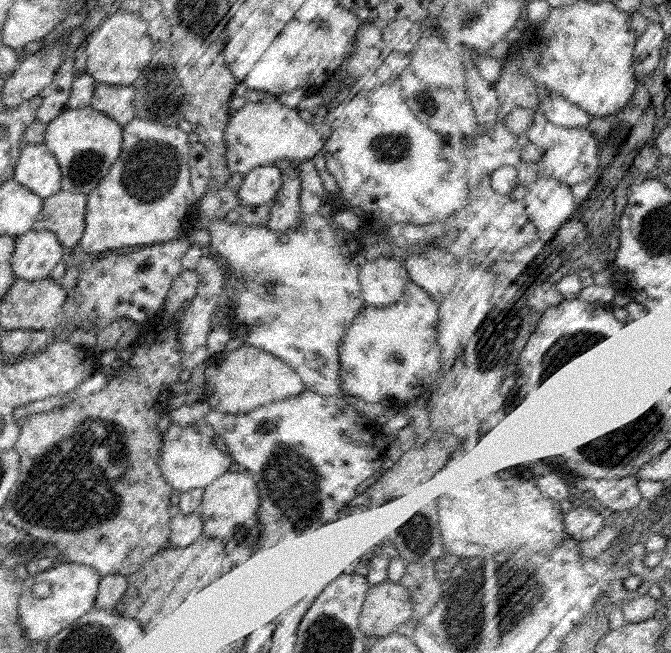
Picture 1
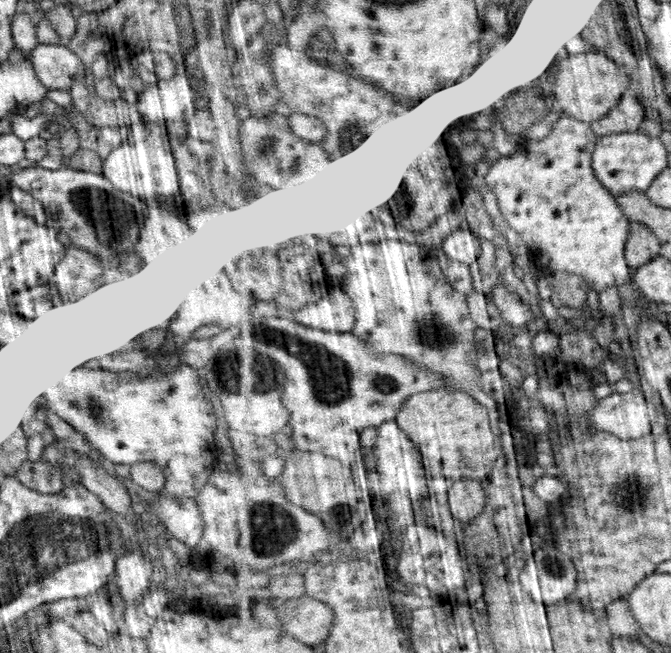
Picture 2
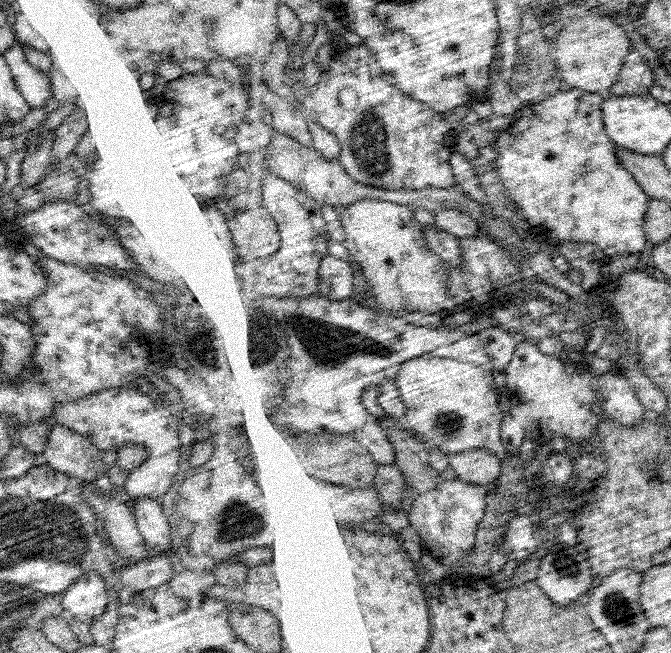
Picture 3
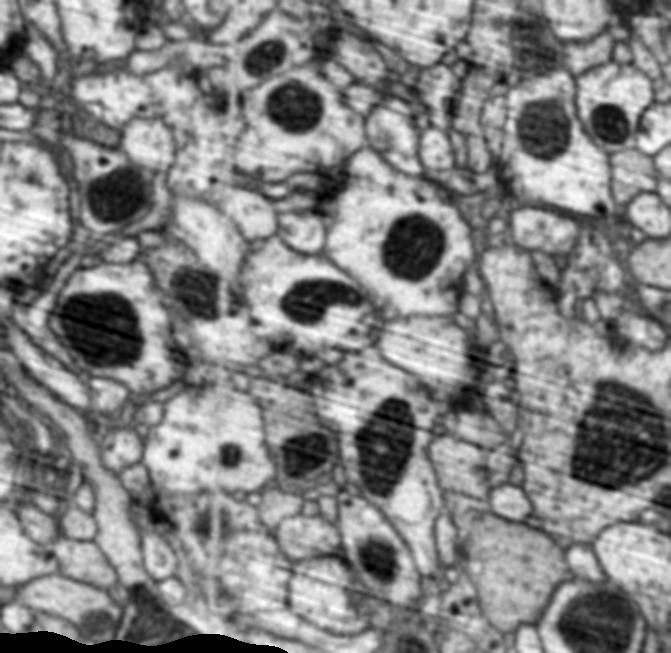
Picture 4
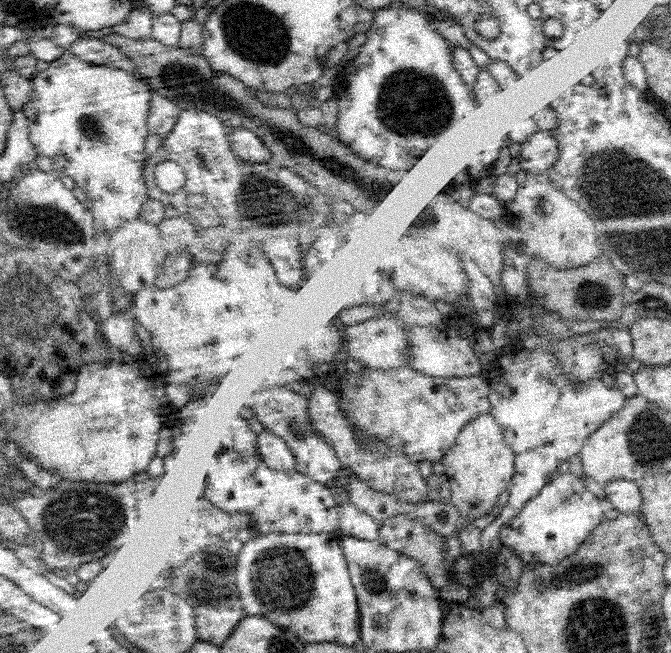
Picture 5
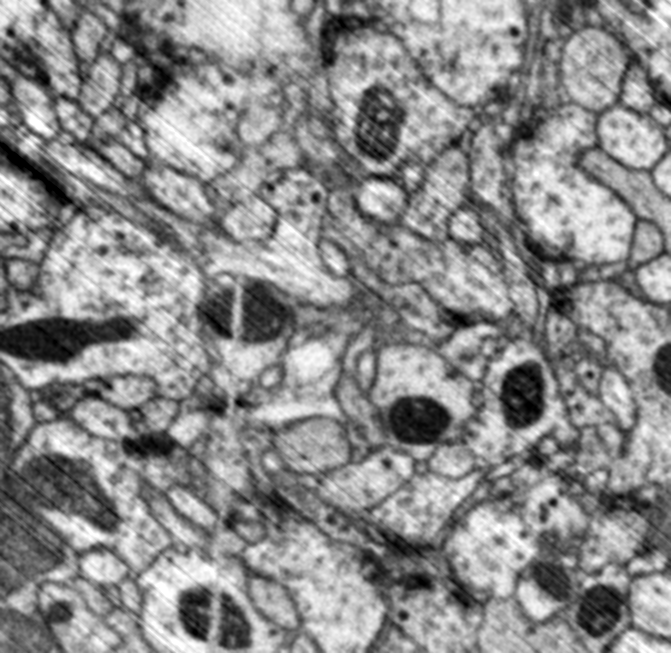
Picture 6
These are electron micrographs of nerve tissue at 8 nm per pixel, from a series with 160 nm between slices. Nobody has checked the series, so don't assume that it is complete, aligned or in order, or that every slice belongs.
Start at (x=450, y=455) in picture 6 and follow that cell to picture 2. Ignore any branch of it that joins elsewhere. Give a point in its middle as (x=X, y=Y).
(x=467, y=500)

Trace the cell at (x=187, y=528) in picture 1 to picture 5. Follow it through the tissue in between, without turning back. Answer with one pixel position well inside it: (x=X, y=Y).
(x=625, y=498)

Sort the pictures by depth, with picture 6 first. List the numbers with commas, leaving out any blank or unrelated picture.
6, 3, 2, 4, 1, 5

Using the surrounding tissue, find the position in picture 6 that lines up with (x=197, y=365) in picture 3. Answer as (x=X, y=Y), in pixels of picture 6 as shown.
(x=210, y=336)

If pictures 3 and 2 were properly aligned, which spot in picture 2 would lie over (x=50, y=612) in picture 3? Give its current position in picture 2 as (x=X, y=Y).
(x=97, y=616)

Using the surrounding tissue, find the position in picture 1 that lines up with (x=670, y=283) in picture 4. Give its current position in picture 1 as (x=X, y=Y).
(x=23, y=326)

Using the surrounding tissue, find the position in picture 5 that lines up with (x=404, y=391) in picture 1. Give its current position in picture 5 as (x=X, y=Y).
(x=462, y=315)

